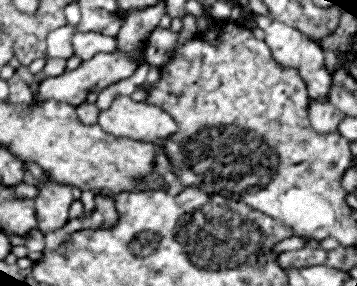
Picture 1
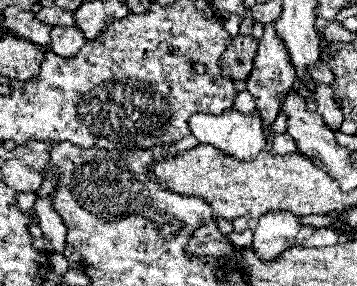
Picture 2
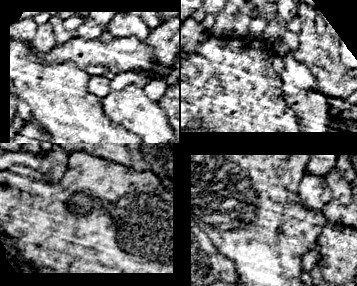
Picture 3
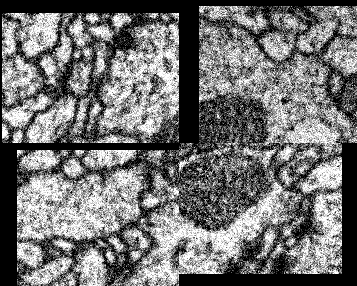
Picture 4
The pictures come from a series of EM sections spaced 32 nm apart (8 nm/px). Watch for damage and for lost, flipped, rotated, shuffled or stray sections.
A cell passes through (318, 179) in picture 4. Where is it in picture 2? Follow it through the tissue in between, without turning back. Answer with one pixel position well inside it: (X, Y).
(19, 177)

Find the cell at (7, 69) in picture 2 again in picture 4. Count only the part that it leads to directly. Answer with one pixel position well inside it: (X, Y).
(354, 59)

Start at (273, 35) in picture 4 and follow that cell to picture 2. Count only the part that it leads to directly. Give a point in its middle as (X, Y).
(65, 42)

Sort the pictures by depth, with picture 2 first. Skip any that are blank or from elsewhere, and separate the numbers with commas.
2, 3, 1, 4

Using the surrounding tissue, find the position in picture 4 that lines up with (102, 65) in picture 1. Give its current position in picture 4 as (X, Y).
(44, 125)

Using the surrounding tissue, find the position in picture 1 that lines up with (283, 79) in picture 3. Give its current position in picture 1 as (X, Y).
(268, 46)

